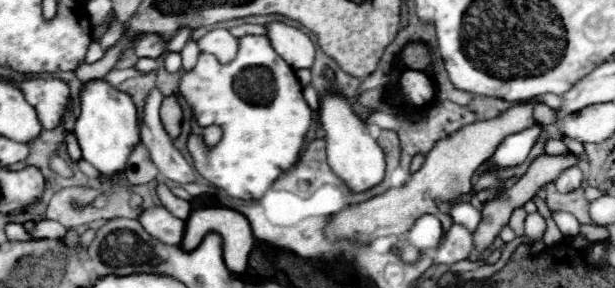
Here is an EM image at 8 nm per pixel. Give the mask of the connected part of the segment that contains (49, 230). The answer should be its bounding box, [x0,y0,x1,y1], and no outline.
[25,219,67,239]

